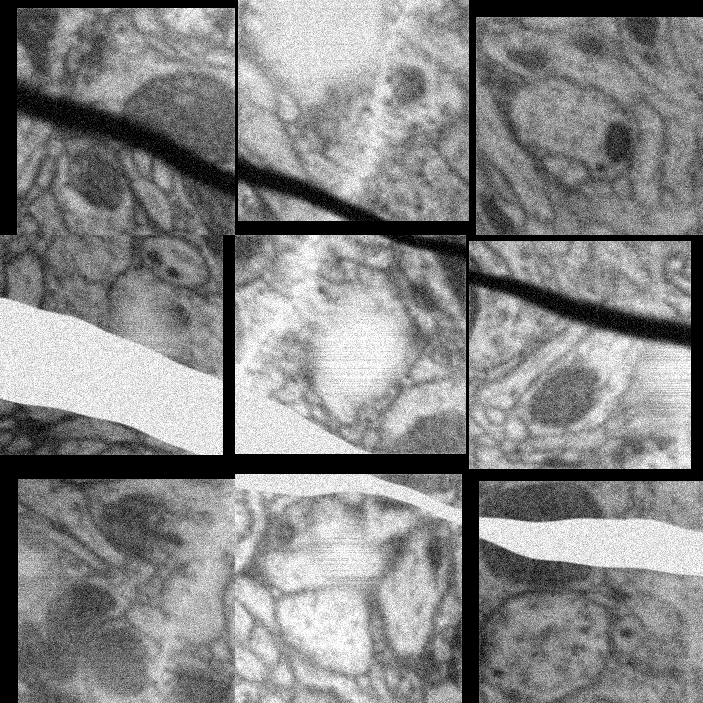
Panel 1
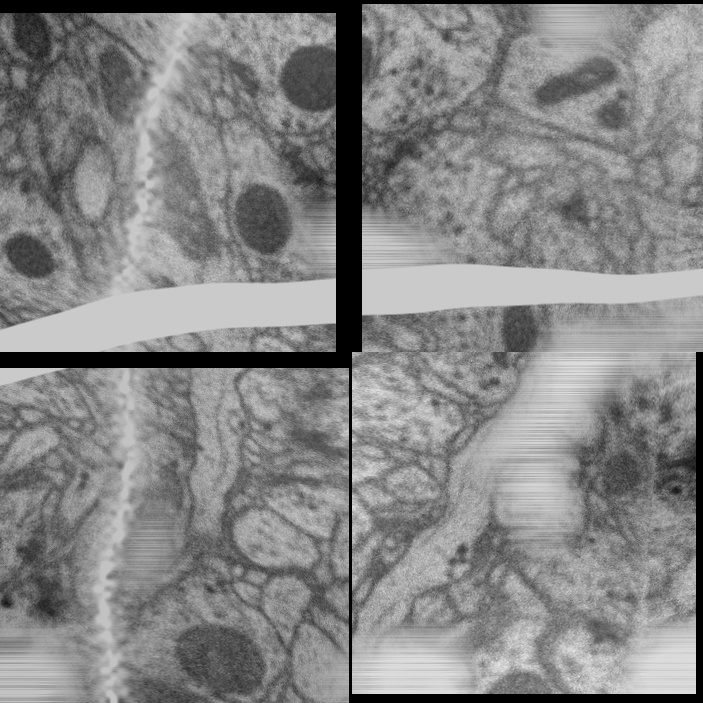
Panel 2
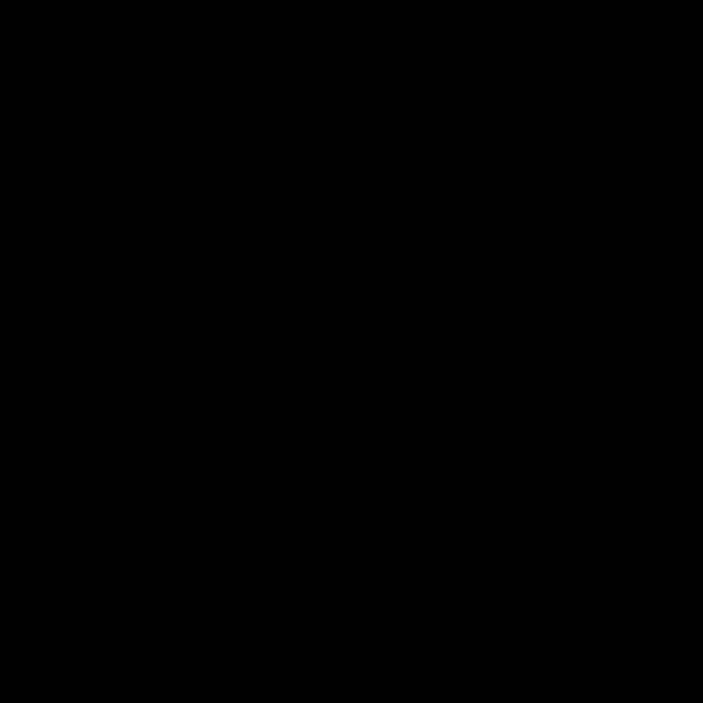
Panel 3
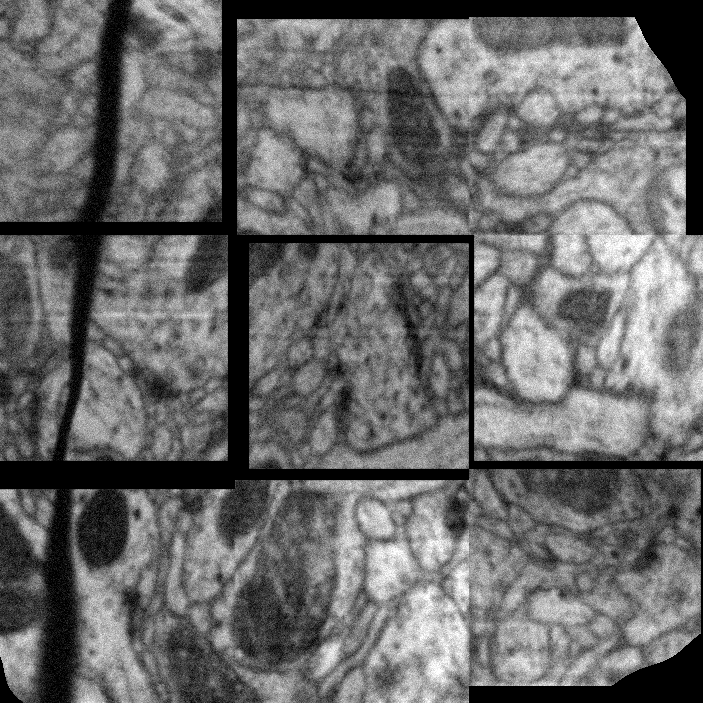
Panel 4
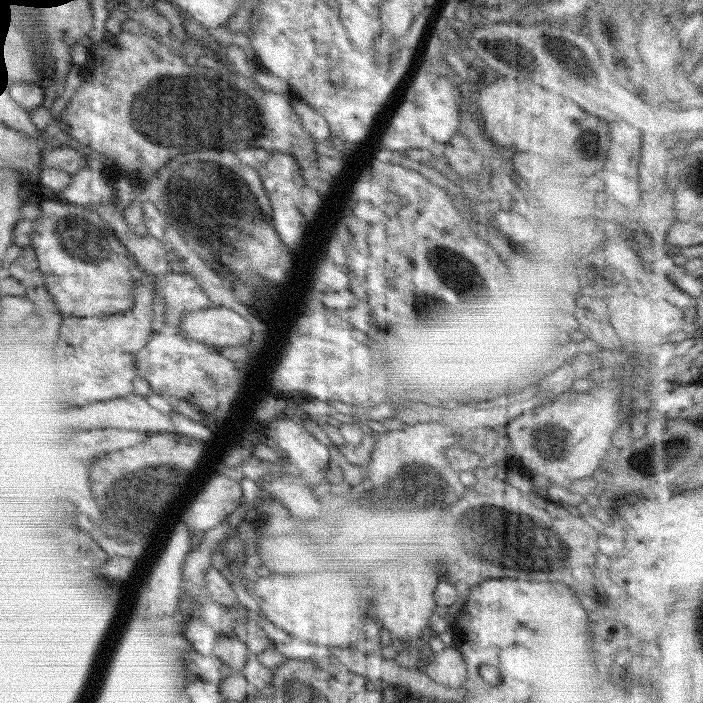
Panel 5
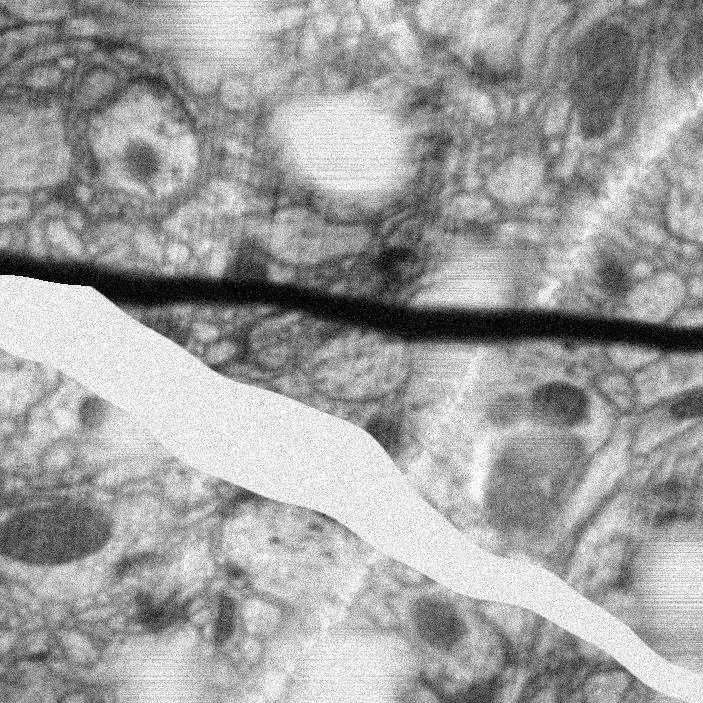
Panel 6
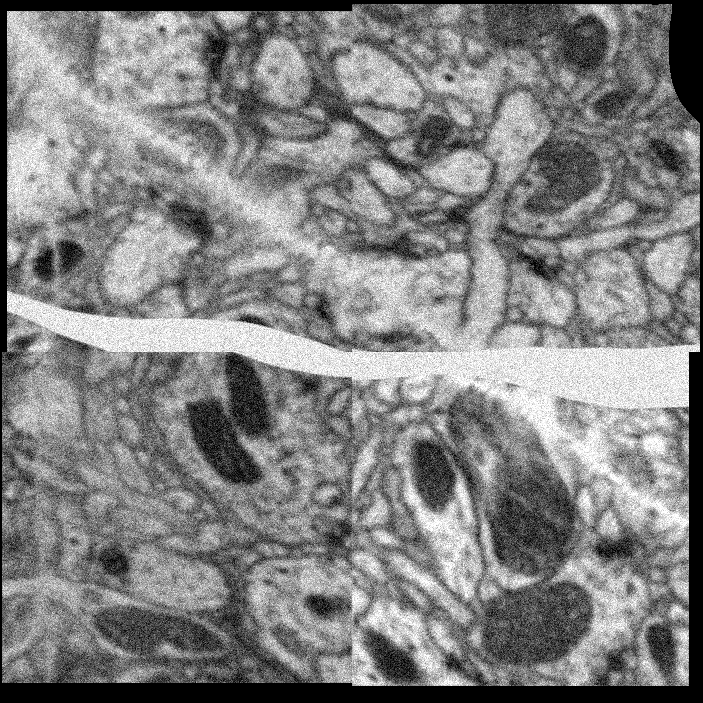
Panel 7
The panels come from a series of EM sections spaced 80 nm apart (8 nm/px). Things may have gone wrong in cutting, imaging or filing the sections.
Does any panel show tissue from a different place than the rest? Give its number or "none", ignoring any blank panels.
6

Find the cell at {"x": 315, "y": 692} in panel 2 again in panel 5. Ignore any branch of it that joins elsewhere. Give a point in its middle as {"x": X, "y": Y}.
{"x": 320, "y": 609}

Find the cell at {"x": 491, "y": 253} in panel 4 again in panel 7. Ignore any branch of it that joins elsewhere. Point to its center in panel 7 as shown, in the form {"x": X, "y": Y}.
{"x": 367, "y": 200}

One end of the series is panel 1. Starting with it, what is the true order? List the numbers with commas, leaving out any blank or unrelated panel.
1, 5, 7, 4, 2

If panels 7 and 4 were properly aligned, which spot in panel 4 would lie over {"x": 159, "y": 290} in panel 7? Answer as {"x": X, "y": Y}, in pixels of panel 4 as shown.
{"x": 288, "y": 153}

